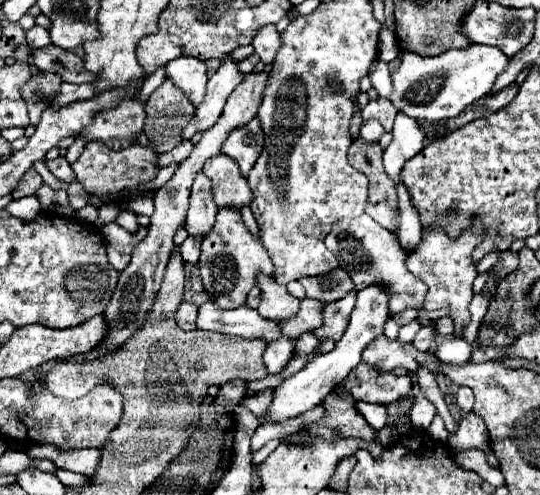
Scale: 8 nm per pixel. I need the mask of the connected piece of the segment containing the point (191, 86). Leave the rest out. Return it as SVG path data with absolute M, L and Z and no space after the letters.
M179 58L171 60L165 66L165 78L171 80L183 94L189 98L191 104L199 106L205 98L207 86L207 68L197 58Z

